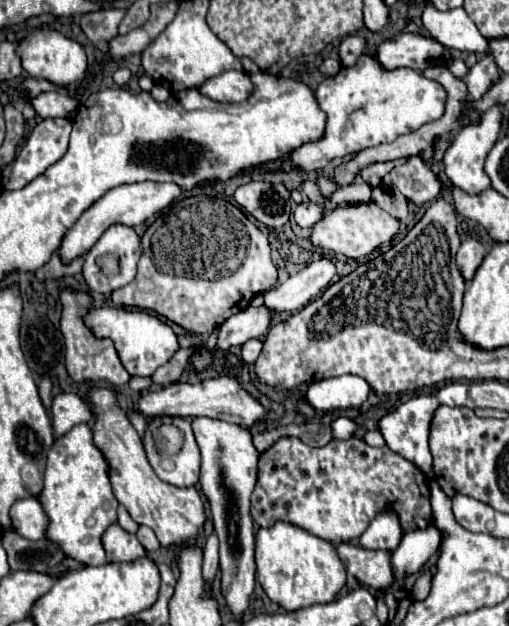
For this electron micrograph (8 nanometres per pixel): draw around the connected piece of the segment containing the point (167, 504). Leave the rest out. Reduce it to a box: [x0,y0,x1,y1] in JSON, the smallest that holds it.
[91,387,205,547]

